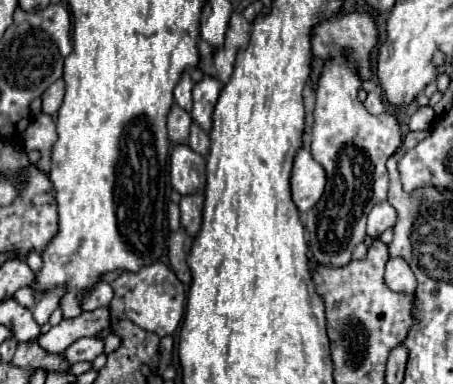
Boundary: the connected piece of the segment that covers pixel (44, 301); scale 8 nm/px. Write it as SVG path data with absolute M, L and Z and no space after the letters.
M63 288L51 290L49 294L45 294L45 296L37 302L37 306L33 308L33 318L35 318L35 322L37 322L39 326L43 326L43 324L49 322L49 316L51 316L51 312L59 306L59 300L61 300L63 292L65 292Z

